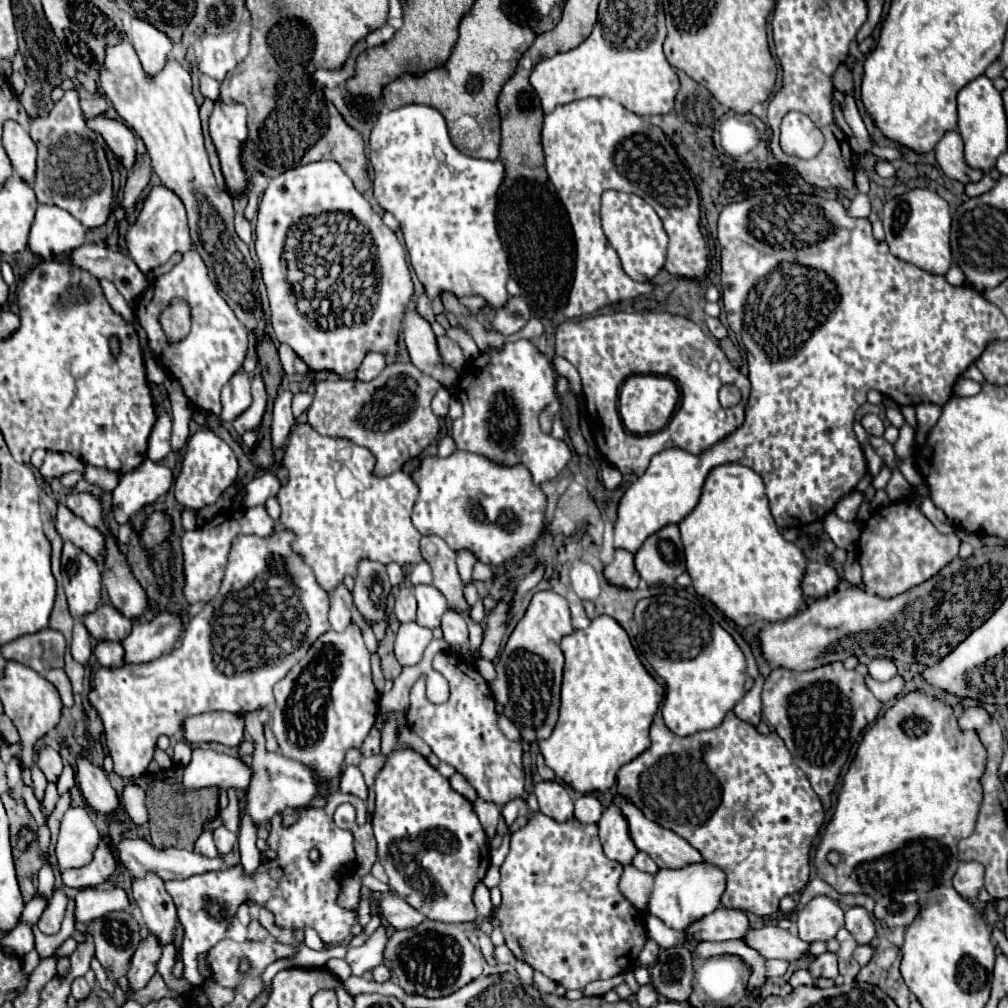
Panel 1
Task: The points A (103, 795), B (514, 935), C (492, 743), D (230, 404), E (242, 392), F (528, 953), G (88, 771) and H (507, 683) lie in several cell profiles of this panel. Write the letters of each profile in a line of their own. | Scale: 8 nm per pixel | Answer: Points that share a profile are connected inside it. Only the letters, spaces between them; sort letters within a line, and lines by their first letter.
A G
B F
C
D E
H

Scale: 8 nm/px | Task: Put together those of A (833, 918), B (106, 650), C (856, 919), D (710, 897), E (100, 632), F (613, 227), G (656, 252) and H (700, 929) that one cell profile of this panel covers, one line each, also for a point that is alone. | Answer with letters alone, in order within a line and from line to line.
A
B
C
D
E
F G
H

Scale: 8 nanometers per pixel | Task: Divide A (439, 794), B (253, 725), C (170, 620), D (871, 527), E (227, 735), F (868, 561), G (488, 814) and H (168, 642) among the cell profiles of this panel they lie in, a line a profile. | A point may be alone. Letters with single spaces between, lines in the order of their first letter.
A
B
C H
D F
E
G

